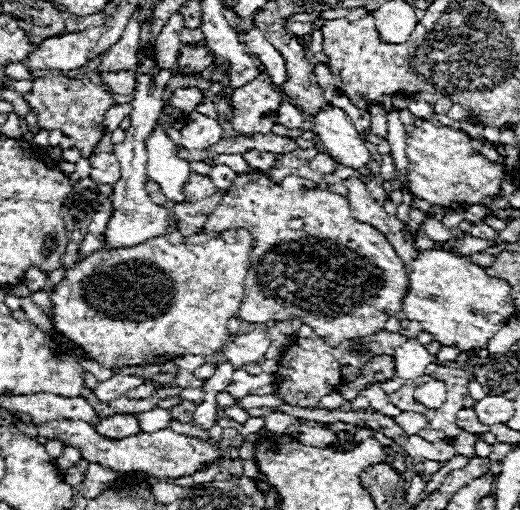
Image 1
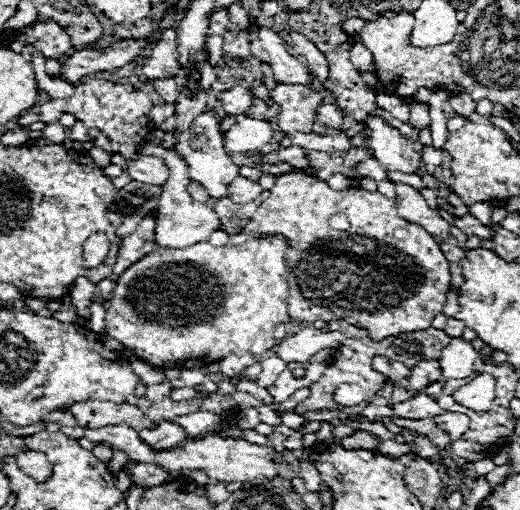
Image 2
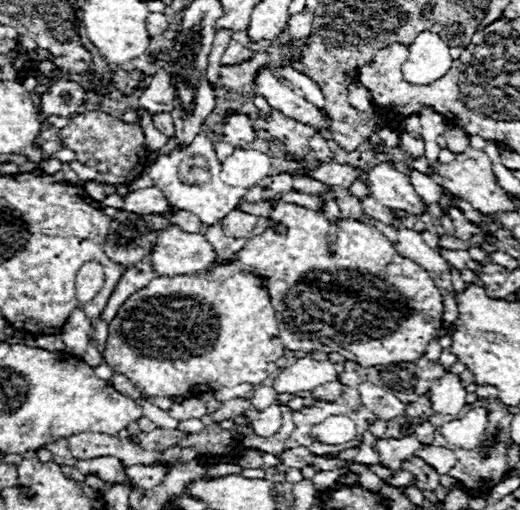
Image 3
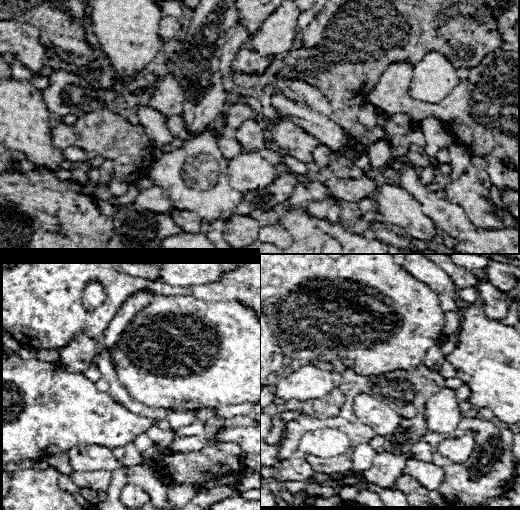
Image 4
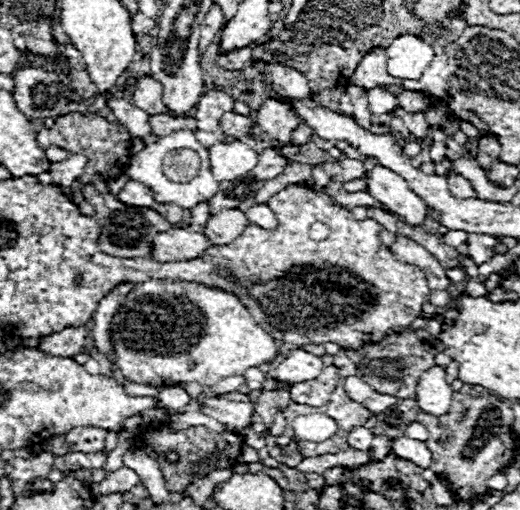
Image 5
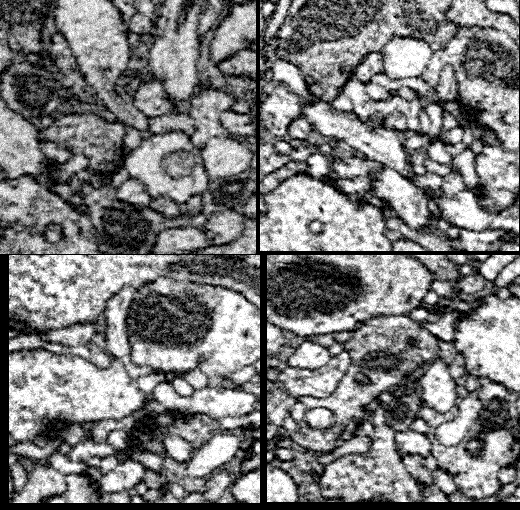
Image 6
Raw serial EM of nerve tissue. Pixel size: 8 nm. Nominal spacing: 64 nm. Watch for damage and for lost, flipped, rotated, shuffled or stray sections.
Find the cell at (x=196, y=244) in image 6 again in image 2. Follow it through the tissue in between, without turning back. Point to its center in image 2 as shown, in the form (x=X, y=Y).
(x=181, y=222)

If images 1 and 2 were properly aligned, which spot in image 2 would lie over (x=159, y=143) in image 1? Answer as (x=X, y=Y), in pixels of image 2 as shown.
(x=202, y=145)

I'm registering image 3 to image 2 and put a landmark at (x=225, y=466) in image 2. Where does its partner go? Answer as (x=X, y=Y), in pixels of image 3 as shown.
(x=216, y=497)

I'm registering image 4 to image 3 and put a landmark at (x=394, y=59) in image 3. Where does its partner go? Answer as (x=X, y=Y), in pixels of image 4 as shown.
(x=402, y=74)

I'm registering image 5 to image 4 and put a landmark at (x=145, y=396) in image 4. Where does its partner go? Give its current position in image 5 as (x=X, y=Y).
(x=135, y=376)

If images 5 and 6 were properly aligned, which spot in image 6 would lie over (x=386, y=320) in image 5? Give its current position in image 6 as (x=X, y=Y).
(x=392, y=312)

